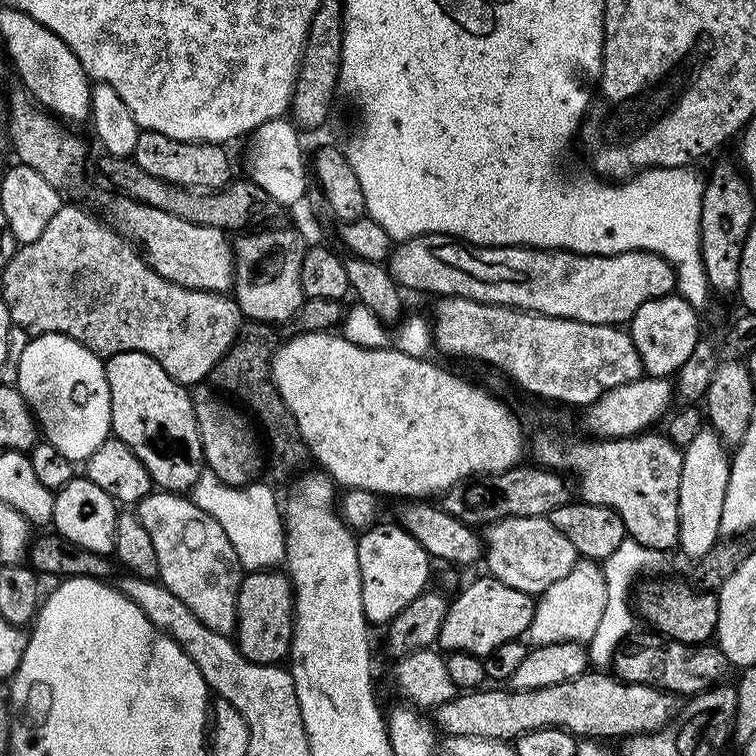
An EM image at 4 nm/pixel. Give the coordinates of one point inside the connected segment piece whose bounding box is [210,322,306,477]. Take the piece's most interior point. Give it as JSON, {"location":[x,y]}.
{"location":[245,372]}

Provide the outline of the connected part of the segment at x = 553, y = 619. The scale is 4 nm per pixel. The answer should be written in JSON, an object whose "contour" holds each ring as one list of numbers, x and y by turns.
{"contour":[[581,559,564,578,559,578,552,586,538,596,532,625,526,636,532,639,533,645,542,644,579,644,594,638,594,630,598,630,598,622,602,622,602,610,606,610,606,578,603,567,591,560]]}

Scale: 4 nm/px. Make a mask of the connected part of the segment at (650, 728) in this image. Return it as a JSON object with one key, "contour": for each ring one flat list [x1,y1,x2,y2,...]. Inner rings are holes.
{"contour":[[589,670,578,678,570,678,554,686,521,692,503,692,500,688,488,687,483,690,464,690,452,700,434,708,434,724,448,738,473,736,512,742,527,732,541,728,559,728,576,738,627,738,661,732,673,723,678,700,671,692,641,684,627,684,615,675,608,674,604,670]]}

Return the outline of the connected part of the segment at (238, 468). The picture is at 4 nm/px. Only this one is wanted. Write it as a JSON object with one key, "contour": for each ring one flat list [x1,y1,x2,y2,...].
{"contour":[[197,387,191,393,191,397,196,409,196,425,200,431,207,471,213,472,224,484,235,488,253,483,254,478,259,477,256,475,260,472,260,448,262,452,261,441,260,444,256,441,257,429,253,421,239,407,233,406,227,399,217,395,211,387]]}

